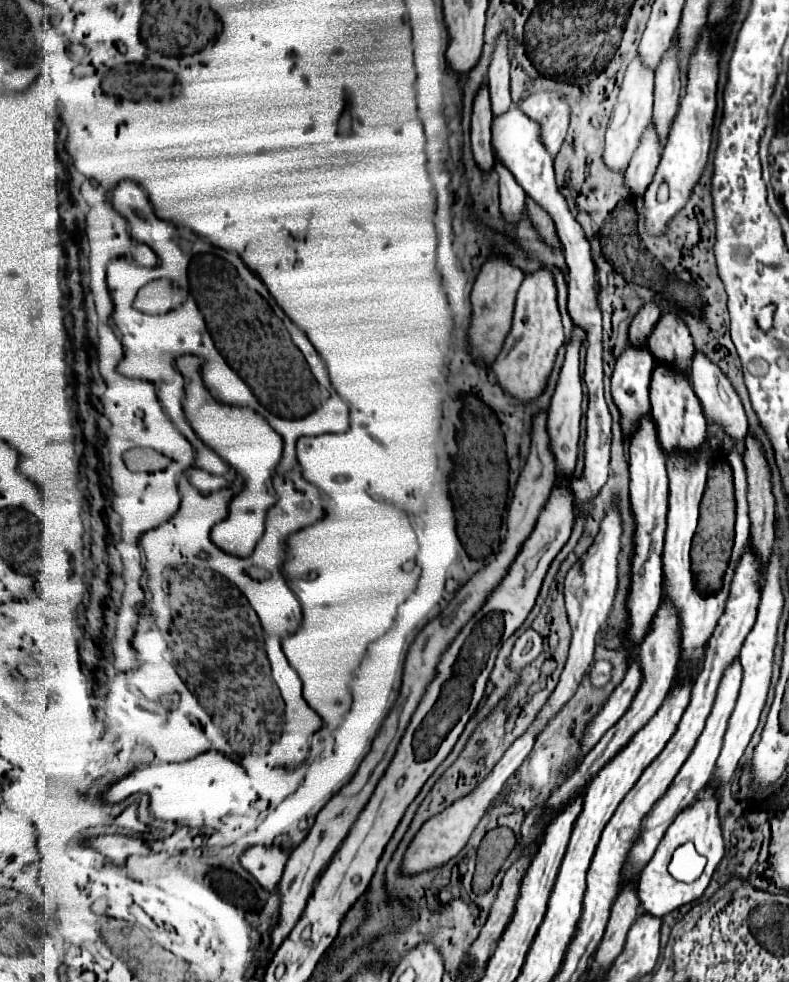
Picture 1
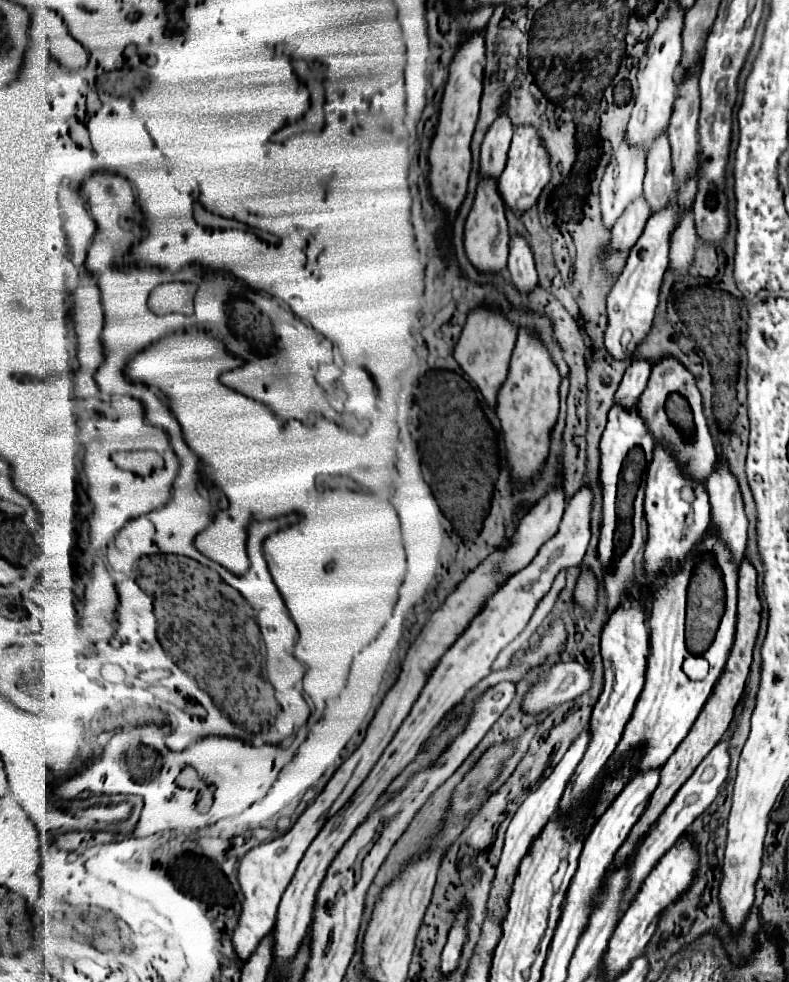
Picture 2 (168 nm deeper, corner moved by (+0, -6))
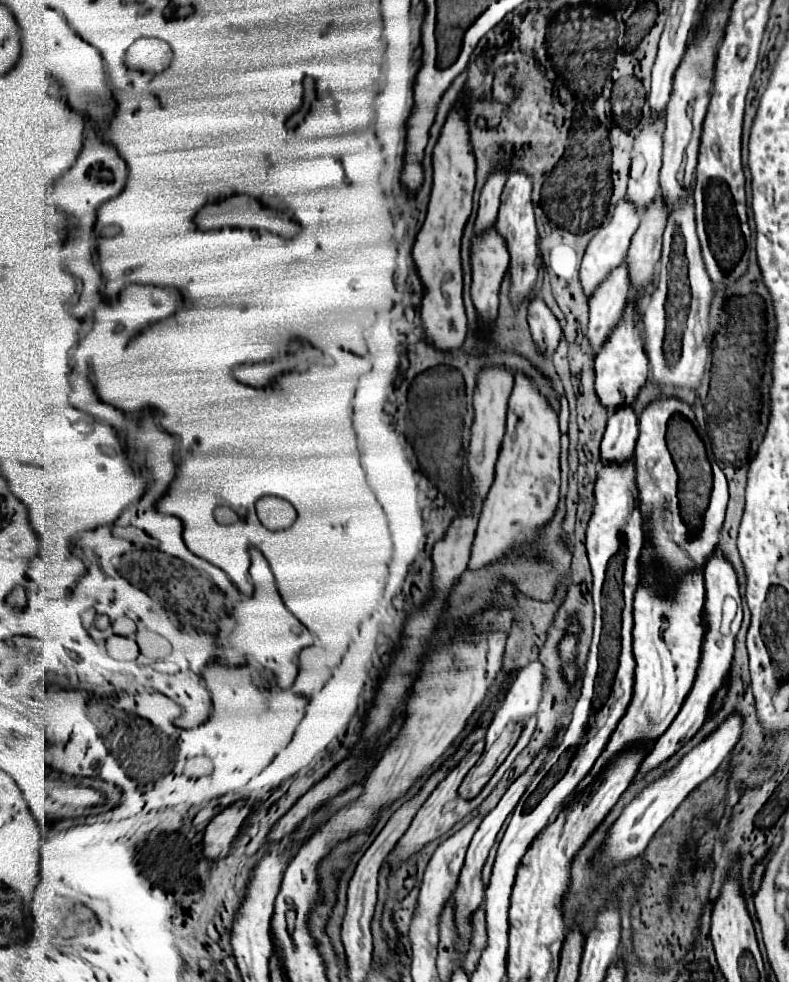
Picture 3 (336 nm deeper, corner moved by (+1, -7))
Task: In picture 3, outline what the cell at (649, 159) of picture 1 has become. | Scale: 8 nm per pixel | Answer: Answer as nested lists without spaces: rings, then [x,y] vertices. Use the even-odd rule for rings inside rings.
[[[624,259],[618,267],[614,267],[614,271],[610,271],[610,275],[606,275],[606,279],[590,295],[588,339],[592,343],[594,353],[598,353],[614,323],[618,323],[630,291],[632,291],[630,269],[628,269],[628,261]]]

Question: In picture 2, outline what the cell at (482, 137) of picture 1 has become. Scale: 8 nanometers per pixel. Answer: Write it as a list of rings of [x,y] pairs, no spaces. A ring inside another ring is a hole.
[[[487,178],[479,180],[475,204],[469,212],[465,224],[465,252],[469,262],[483,274],[497,274],[507,268],[507,250],[509,250],[509,230],[505,218],[505,204],[497,192],[497,180]]]

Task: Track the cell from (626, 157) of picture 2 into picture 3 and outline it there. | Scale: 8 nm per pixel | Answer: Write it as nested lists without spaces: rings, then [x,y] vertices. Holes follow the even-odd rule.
[[[626,197],[618,199],[614,203],[612,213],[608,213],[608,219],[600,225],[598,235],[592,237],[592,241],[588,243],[586,253],[584,253],[582,269],[580,269],[580,281],[582,281],[582,287],[584,287],[586,295],[590,295],[594,291],[594,287],[608,275],[608,271],[624,259],[624,255],[630,247],[630,239],[632,239],[634,231],[638,229],[638,223],[640,223],[640,215],[638,215],[634,203],[630,203],[630,199],[626,199]]]

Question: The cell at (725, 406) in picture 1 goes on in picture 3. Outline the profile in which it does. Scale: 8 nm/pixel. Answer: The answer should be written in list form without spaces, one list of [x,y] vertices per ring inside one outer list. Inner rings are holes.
[[[720,545],[714,549],[714,553],[706,561],[704,583],[706,583],[704,609],[708,613],[708,633],[702,643],[702,657],[700,657],[694,687],[690,691],[690,695],[686,697],[680,713],[676,715],[676,719],[668,727],[668,731],[654,743],[652,751],[642,761],[642,767],[638,767],[638,773],[634,775],[632,781],[640,781],[644,775],[658,769],[662,763],[666,763],[674,753],[678,753],[696,735],[696,731],[704,725],[712,695],[718,691],[718,687],[722,687],[722,681],[724,681],[726,673],[730,671],[732,657],[734,657],[734,641],[736,641],[736,633],[742,623],[742,599],[740,599],[740,587],[738,587],[738,573],[736,573],[734,565],[726,559]]]

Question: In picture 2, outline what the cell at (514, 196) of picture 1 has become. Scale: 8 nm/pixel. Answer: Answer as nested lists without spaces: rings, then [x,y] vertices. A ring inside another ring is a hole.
[[[511,236],[511,250],[509,250],[509,264],[513,286],[521,294],[531,294],[539,280],[537,280],[537,270],[533,262],[533,254],[529,250],[529,244],[523,236]]]

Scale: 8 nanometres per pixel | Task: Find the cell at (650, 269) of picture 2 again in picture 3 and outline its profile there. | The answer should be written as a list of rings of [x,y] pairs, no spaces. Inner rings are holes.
[[[634,297],[626,299],[624,311],[616,327],[606,337],[606,343],[596,355],[596,393],[610,411],[614,411],[620,405],[634,403],[640,387],[644,385],[648,377],[648,355],[644,349],[644,335],[642,335],[642,313],[638,307],[634,307]]]

